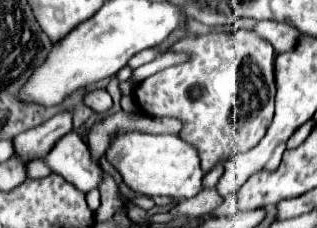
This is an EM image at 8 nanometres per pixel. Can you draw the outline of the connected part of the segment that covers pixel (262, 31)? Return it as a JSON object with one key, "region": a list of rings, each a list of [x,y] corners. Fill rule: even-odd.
{"region":[[[261,20],[255,26],[255,32],[269,40],[273,44],[273,48],[277,54],[293,50],[301,38],[301,32],[285,22],[273,22],[273,20]]]}

